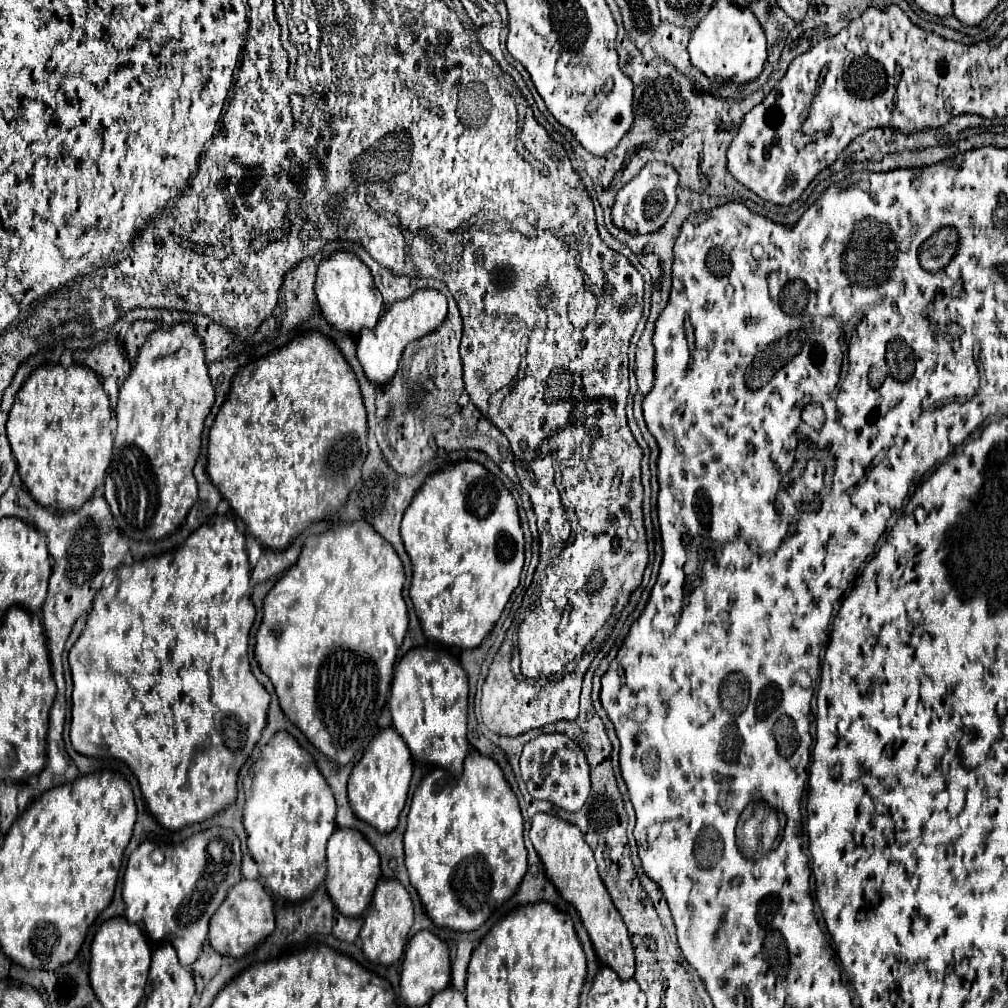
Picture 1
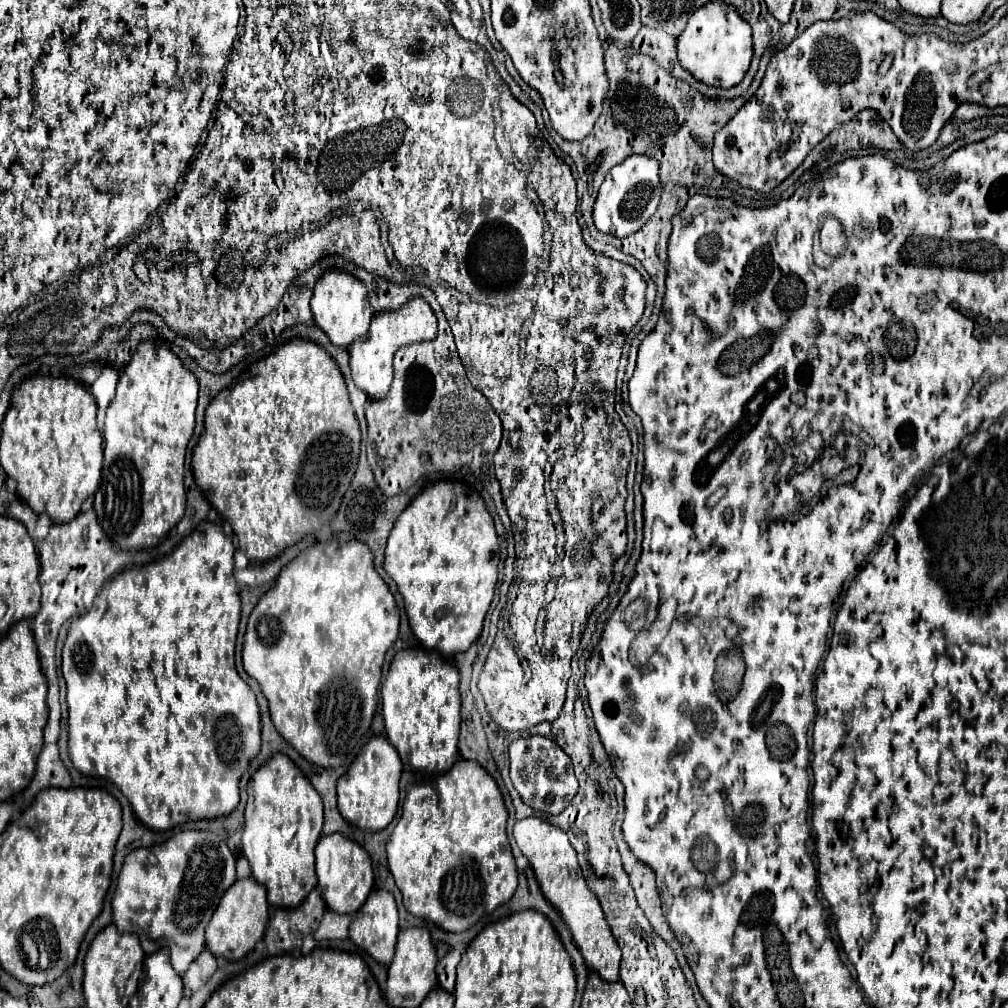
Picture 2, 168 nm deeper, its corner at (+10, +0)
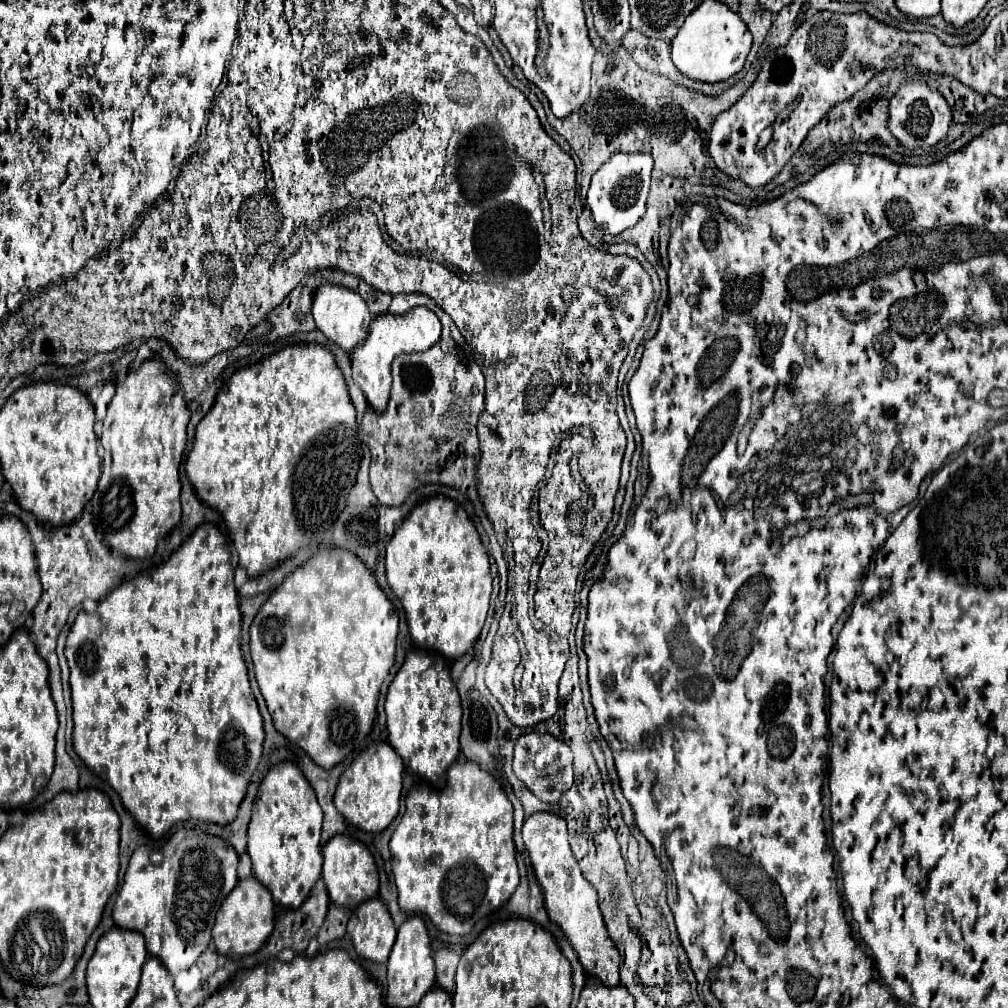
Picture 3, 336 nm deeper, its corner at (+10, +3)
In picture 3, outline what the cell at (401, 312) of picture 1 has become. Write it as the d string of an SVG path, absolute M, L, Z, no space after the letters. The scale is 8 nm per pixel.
M414 307L412 311L406 311L402 315L382 313L372 319L368 337L352 349L350 359L352 359L352 377L358 383L358 387L364 391L374 411L380 413L388 405L390 387L392 387L392 377L390 377L392 359L400 353L428 351L432 345L438 343L440 329L442 329L440 319L428 307Z

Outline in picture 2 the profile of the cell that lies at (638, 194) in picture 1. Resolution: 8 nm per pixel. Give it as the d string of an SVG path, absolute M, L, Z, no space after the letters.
M630 156L624 162L616 164L604 178L596 202L594 202L594 226L618 238L638 232L656 212L660 202L660 182L658 182L658 160L652 156Z

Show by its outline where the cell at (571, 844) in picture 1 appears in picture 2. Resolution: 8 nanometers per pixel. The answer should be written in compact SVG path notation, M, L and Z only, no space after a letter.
M536 816L518 820L514 826L514 838L522 854L530 860L536 880L546 896L546 900L560 912L564 924L570 928L572 938L586 962L586 966L596 972L606 982L618 982L618 966L620 966L620 948L612 938L610 926L604 918L602 906L596 894L586 886L578 860L576 850L572 848L568 836L558 826L552 826Z

